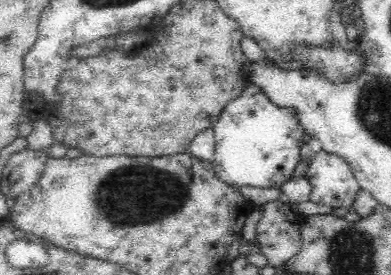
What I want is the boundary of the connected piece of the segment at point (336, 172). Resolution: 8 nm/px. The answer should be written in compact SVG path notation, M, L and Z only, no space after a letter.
M324 151L312 159L305 171L305 178L311 183L308 200L316 204L328 204L331 208L348 208L361 188L348 163Z

